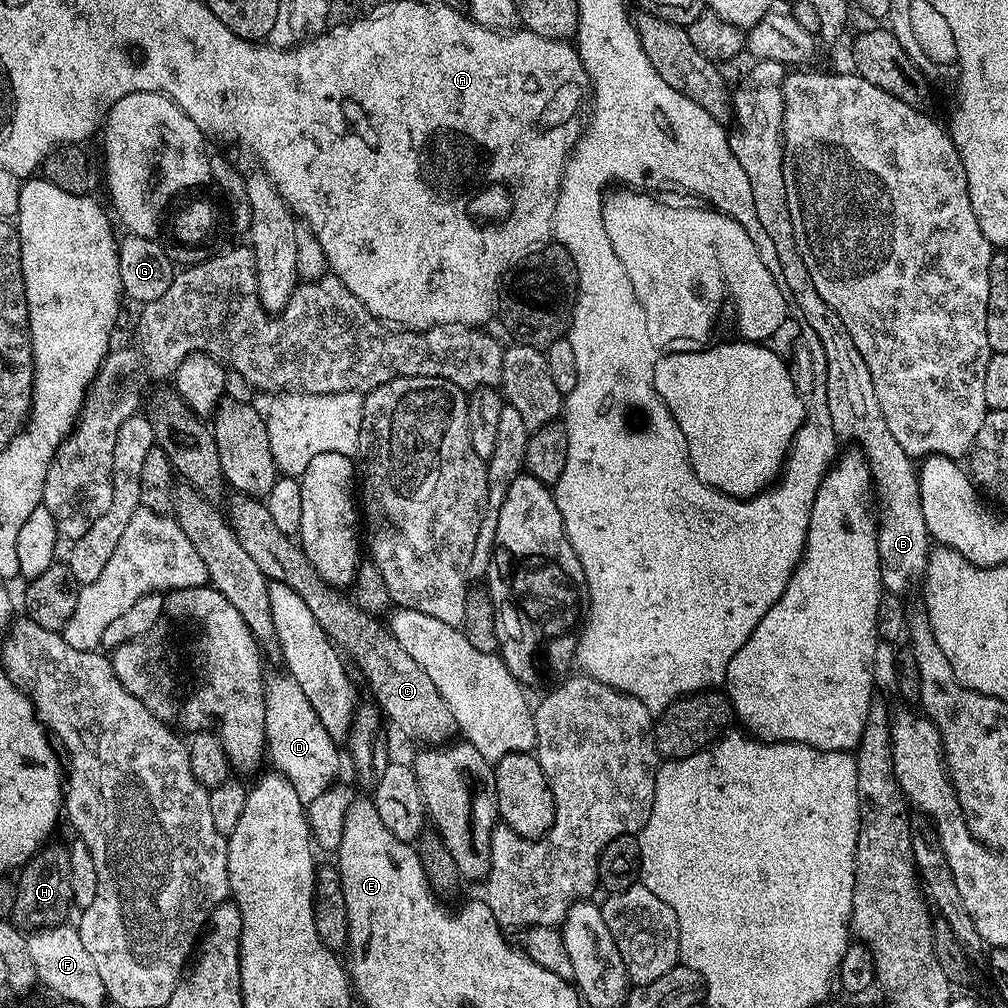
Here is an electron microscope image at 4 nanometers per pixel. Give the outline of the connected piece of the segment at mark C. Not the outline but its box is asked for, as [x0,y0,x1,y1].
[226,495,457,746]

